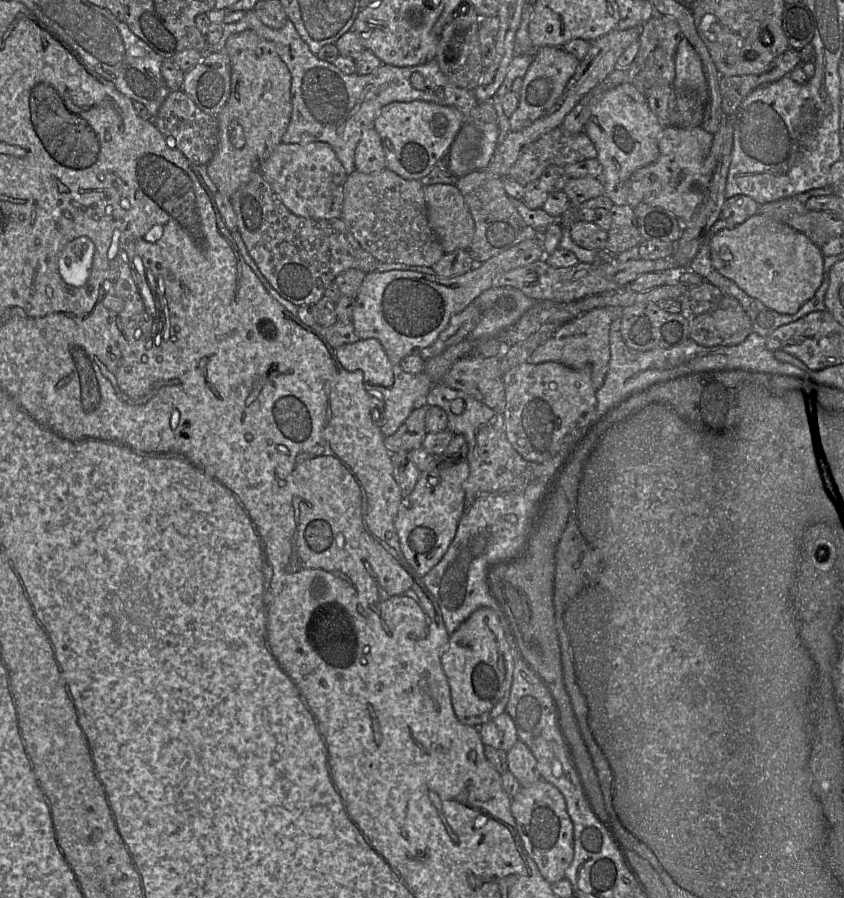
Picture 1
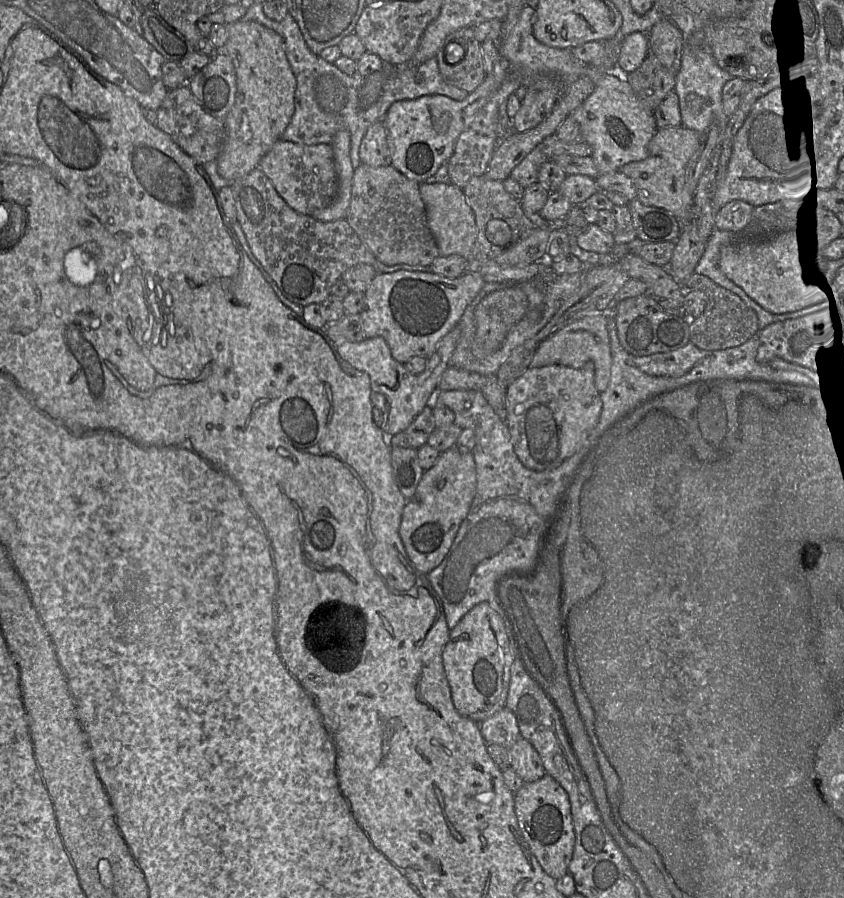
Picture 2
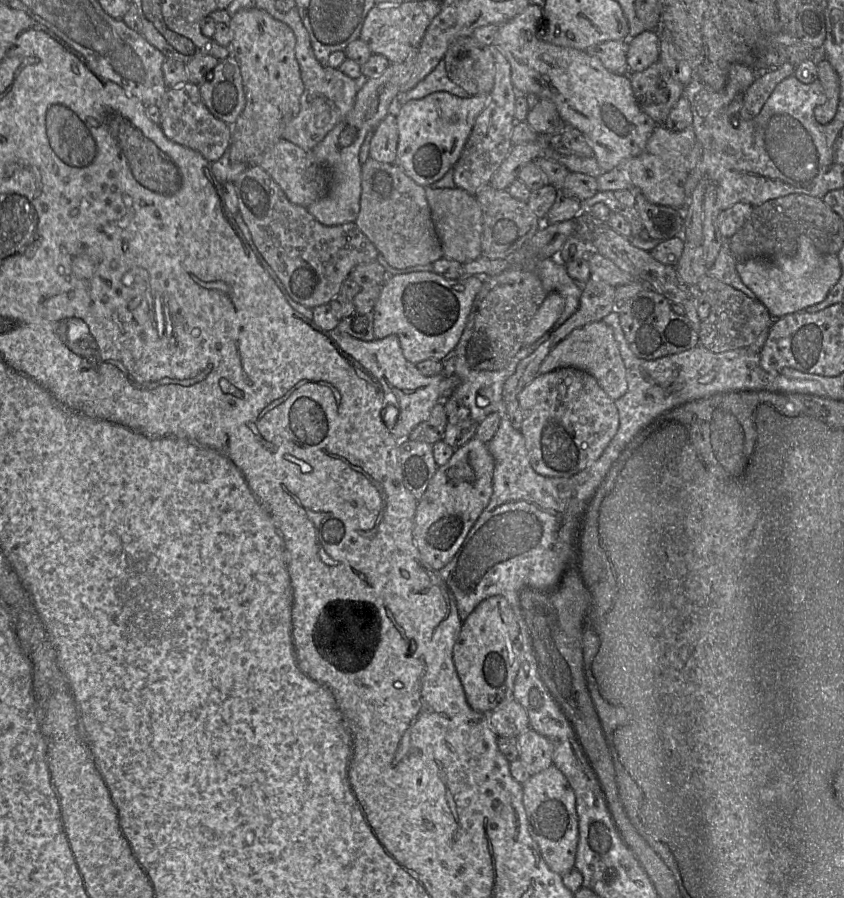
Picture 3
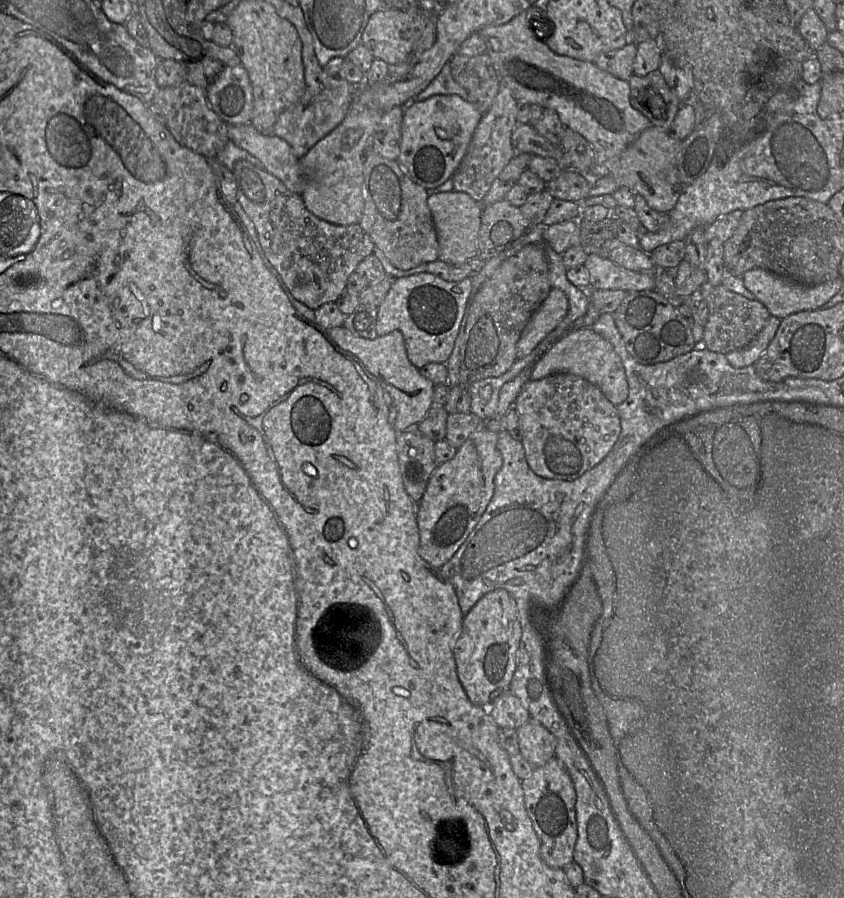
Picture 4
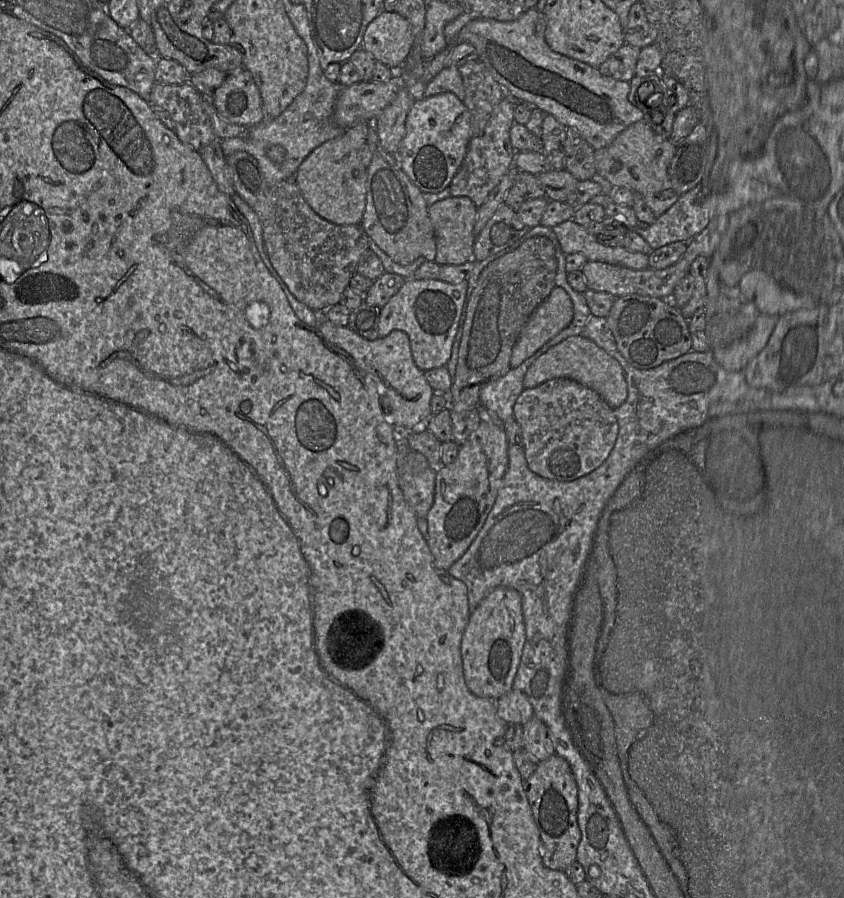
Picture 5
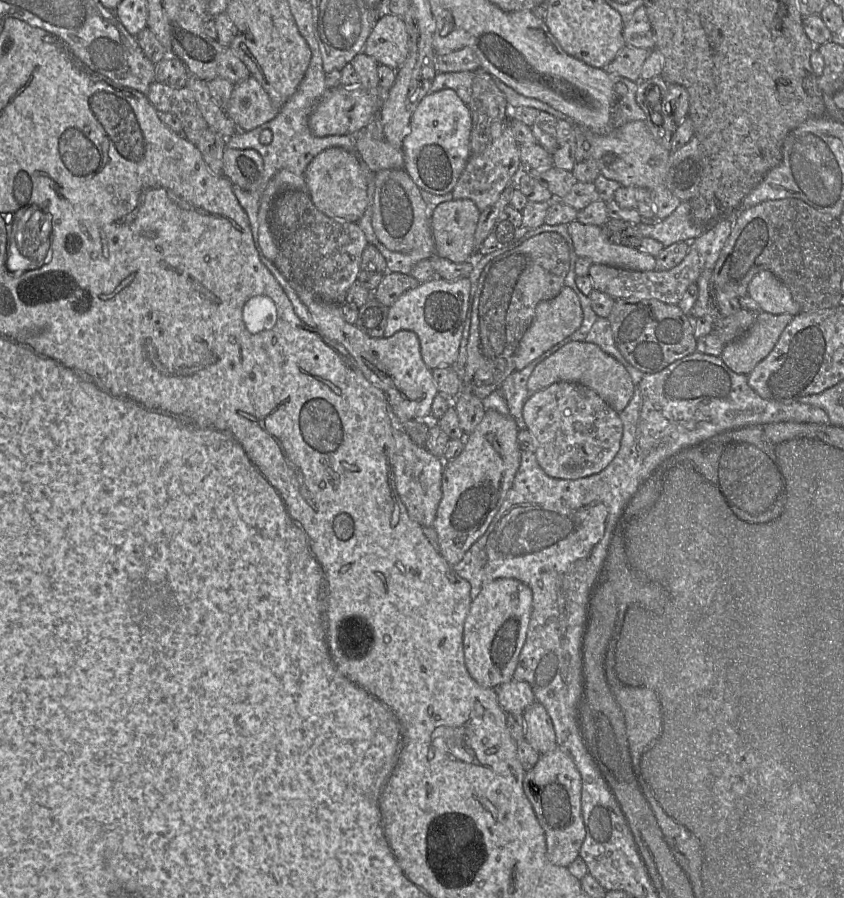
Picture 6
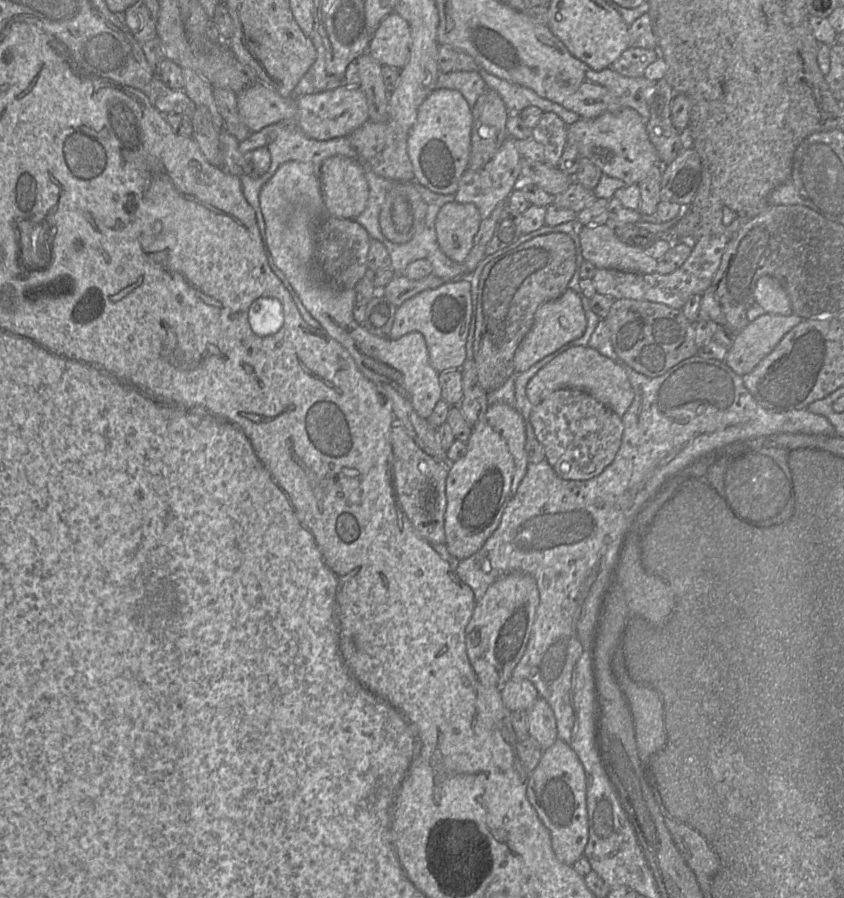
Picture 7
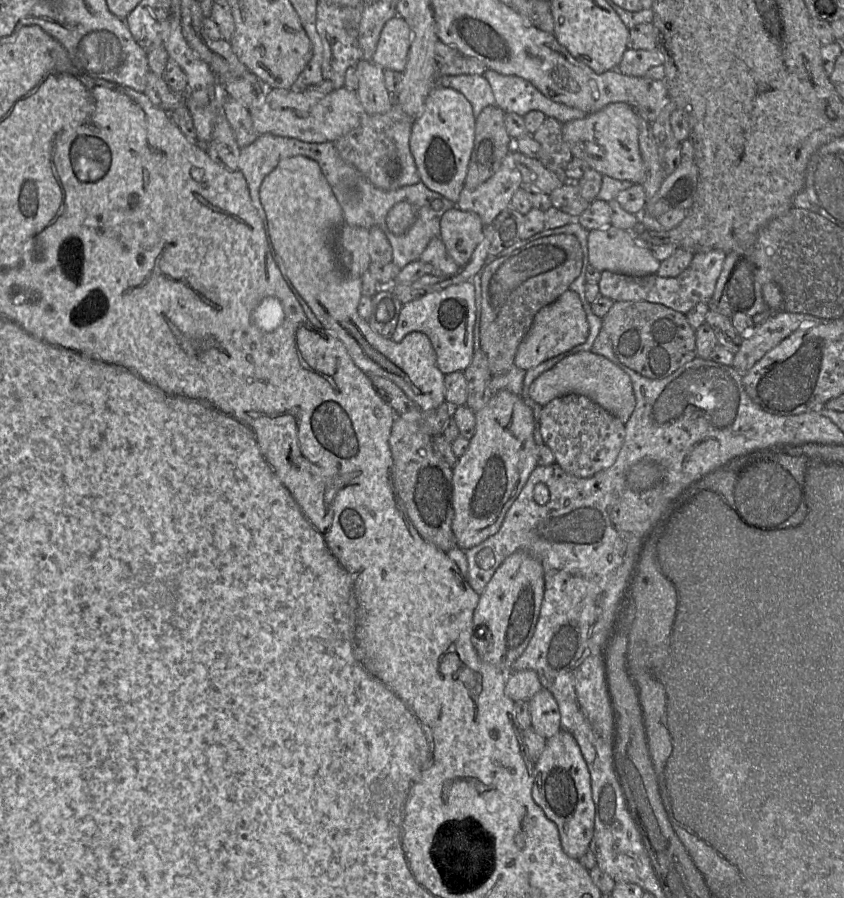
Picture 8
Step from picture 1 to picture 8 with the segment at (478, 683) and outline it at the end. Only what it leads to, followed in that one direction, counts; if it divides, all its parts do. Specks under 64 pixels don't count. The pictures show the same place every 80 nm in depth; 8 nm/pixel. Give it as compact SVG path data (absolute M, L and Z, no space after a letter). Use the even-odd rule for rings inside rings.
M517 551L498 567L473 613L472 644L479 657L503 672L524 652L535 631L544 595L544 571L535 557Z

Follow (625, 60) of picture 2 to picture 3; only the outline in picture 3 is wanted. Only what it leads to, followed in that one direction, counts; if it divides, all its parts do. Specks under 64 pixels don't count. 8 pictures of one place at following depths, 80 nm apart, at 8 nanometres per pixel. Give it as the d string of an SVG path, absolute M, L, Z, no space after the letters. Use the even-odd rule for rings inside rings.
M644 30L635 37L629 37L627 64L630 72L640 72L659 61L659 40L660 35L656 30Z

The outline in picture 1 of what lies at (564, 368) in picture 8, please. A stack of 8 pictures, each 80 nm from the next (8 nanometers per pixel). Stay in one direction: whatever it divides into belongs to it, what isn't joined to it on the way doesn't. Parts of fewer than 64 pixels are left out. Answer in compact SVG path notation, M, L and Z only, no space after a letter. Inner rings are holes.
M622 307L596 308L563 323L551 337L534 350L528 362L531 364L556 362L572 369L590 365L592 384L597 390L604 383L610 360L610 324L616 319L621 319L621 315Z

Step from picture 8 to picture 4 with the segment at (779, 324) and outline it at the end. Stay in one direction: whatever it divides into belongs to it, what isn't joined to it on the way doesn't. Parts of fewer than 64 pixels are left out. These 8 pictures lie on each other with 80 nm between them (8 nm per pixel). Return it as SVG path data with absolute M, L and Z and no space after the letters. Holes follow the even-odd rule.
M770 315L763 329L748 345L728 352L726 358L730 365L734 368L743 368L756 363L775 336L781 320Z

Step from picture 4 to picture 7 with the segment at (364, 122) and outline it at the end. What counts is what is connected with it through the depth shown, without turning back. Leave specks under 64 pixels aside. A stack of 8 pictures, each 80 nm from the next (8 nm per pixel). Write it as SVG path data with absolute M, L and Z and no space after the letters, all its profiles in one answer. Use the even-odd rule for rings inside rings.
M336 155L324 160L319 181L327 215L355 219L366 208L368 184L362 167L351 158Z

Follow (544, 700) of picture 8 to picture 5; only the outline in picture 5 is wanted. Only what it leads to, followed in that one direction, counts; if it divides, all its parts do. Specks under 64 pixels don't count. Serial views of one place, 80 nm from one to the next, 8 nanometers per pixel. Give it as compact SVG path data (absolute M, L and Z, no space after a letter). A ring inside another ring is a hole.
M533 716L523 726L523 749L537 762L555 754L552 734L548 727Z

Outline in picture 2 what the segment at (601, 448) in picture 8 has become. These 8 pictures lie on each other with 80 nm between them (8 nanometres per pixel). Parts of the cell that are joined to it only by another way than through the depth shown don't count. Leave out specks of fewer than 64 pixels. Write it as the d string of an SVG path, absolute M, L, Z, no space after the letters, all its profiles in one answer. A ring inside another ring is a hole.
M589 362L581 369L563 365L529 368L508 386L506 406L506 425L514 451L521 463L538 472L557 468L581 448L582 441L599 421L602 400L594 385L594 365Z

